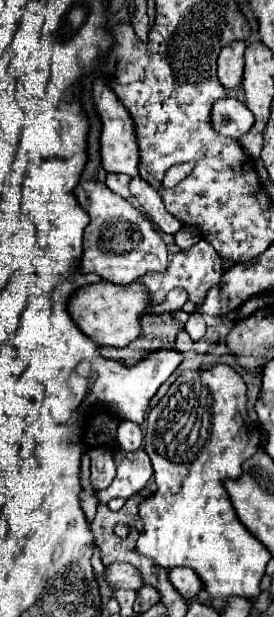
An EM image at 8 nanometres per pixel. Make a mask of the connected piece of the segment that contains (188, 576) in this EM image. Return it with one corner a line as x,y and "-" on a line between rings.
173,567
173,569
169,569
169,581
183,599
193,599
203,589
201,579
189,567

